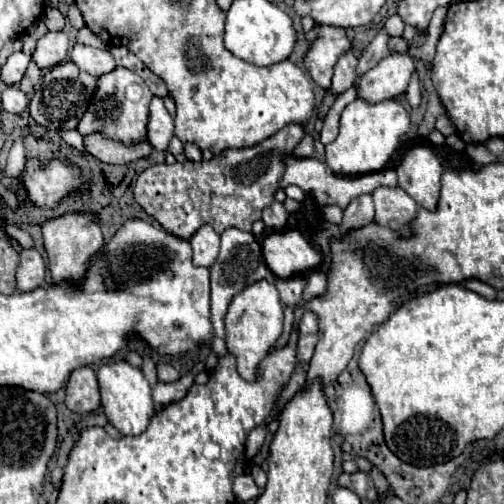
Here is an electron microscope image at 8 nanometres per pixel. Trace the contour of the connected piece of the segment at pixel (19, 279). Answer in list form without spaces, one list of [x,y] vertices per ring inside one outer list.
[[[22,249],[20,251],[20,265],[16,269],[16,287],[18,291],[34,291],[44,283],[46,265],[42,255],[36,249]]]

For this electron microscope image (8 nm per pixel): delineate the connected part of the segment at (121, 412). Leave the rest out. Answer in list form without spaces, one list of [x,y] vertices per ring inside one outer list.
[[[128,361],[100,365],[98,383],[100,383],[100,393],[102,393],[102,409],[104,409],[106,417],[110,419],[110,423],[122,435],[140,435],[148,427],[148,421],[154,415],[150,383],[144,377],[142,369],[130,365]]]

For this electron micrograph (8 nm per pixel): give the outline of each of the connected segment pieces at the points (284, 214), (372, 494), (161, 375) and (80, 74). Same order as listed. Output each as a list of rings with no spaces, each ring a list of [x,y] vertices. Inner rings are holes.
[[[274,201],[272,205],[268,205],[268,207],[262,211],[262,221],[264,221],[264,225],[266,225],[268,229],[274,229],[274,231],[284,229],[286,223],[288,223],[288,211],[284,209],[282,203]]]
[[[358,471],[354,475],[348,475],[348,473],[342,473],[340,479],[338,479],[338,485],[354,491],[358,497],[362,499],[368,499],[368,501],[378,501],[378,493],[376,493],[376,487],[374,483],[368,479],[366,473]]]
[[[158,363],[156,365],[156,373],[158,373],[158,381],[164,381],[164,383],[180,379],[180,373],[172,365],[168,365],[168,363]]]
[[[72,61],[60,63],[52,67],[42,79],[42,97],[30,101],[30,115],[36,123],[44,125],[46,129],[60,131],[60,129],[76,129],[82,115],[86,113],[92,97],[98,89],[98,79],[82,69],[78,69]]]

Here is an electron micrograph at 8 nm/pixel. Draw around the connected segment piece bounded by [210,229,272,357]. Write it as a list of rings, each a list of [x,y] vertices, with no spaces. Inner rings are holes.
[[[228,229],[222,235],[222,247],[218,261],[210,267],[210,285],[212,285],[212,327],[214,327],[214,339],[212,339],[212,351],[220,357],[226,353],[224,345],[224,315],[226,309],[236,293],[240,293],[244,287],[260,281],[260,279],[272,279],[272,273],[268,271],[262,249],[252,233],[240,231],[240,229]]]

